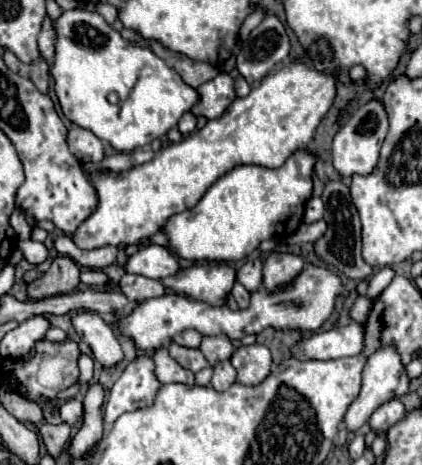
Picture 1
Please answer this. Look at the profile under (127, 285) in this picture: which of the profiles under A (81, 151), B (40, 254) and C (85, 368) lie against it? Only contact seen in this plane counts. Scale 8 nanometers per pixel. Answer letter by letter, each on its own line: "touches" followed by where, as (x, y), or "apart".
A: apart
B: apart
C: apart

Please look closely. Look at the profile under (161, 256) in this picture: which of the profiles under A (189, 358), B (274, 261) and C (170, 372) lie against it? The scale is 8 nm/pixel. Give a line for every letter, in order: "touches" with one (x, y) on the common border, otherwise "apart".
A: apart
B: apart
C: apart

